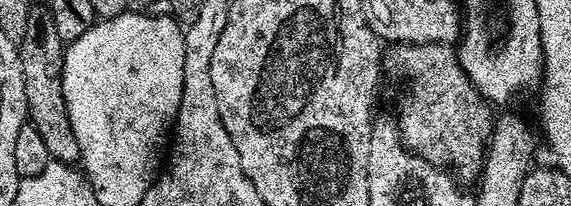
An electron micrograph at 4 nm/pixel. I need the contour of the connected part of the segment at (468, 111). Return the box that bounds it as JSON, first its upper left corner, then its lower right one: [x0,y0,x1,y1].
[385,40,493,182]

